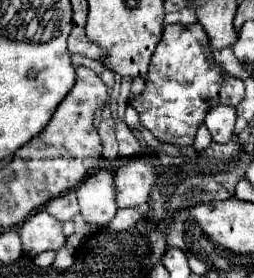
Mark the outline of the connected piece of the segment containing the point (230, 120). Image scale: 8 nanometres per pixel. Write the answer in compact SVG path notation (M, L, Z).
M214 106L208 114L206 114L206 120L204 124L208 126L210 134L212 134L212 140L214 142L228 142L234 134L234 124L236 124L236 110L234 106Z

